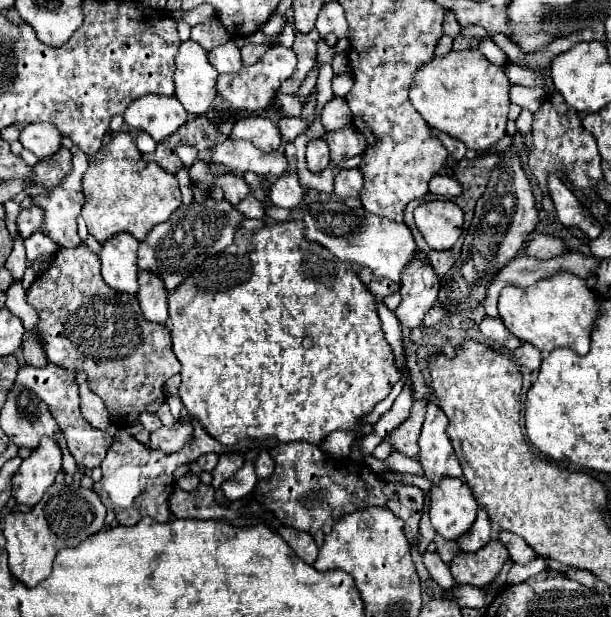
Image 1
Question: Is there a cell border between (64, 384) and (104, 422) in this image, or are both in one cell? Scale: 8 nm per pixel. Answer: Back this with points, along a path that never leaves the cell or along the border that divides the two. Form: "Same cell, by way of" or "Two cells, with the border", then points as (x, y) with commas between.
Two cells, with the border (75, 374), (75, 378), (79, 387), (79, 396), (81, 399), (80, 411), (82, 417), (96, 429), (101, 429), (114, 435)

